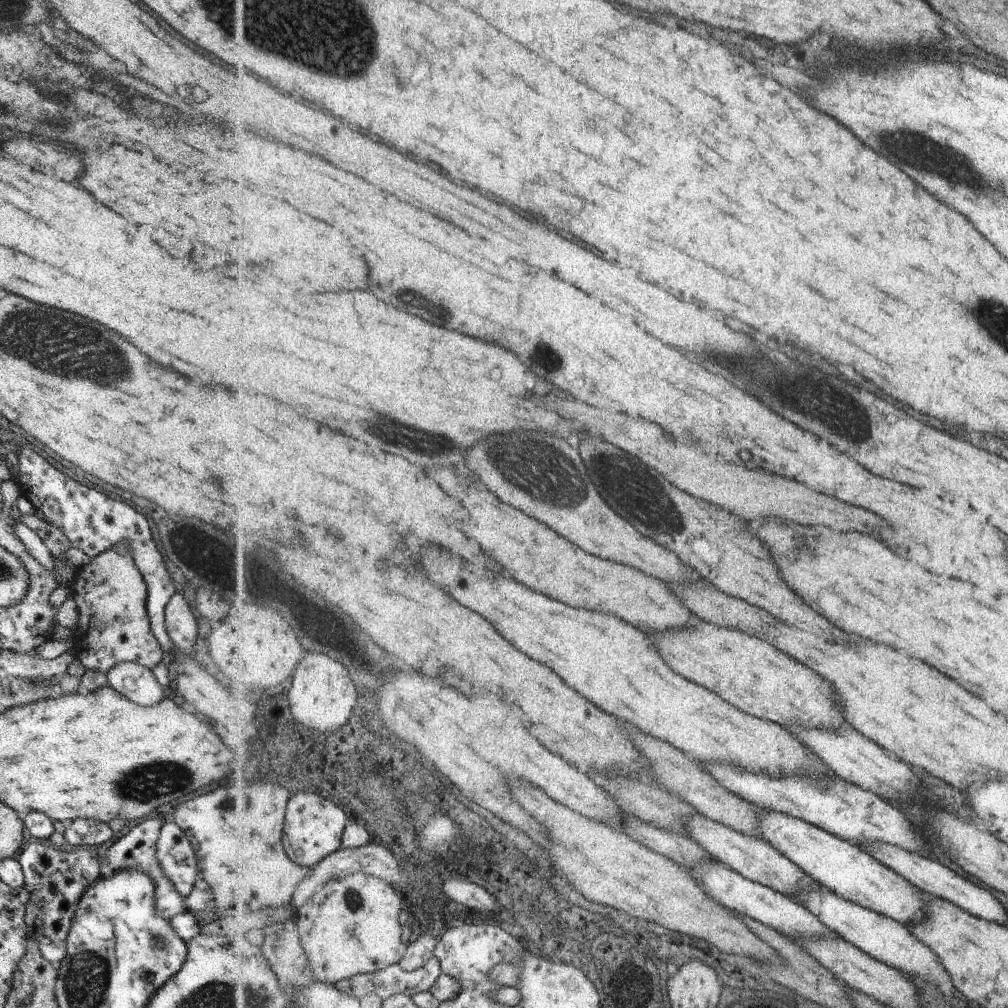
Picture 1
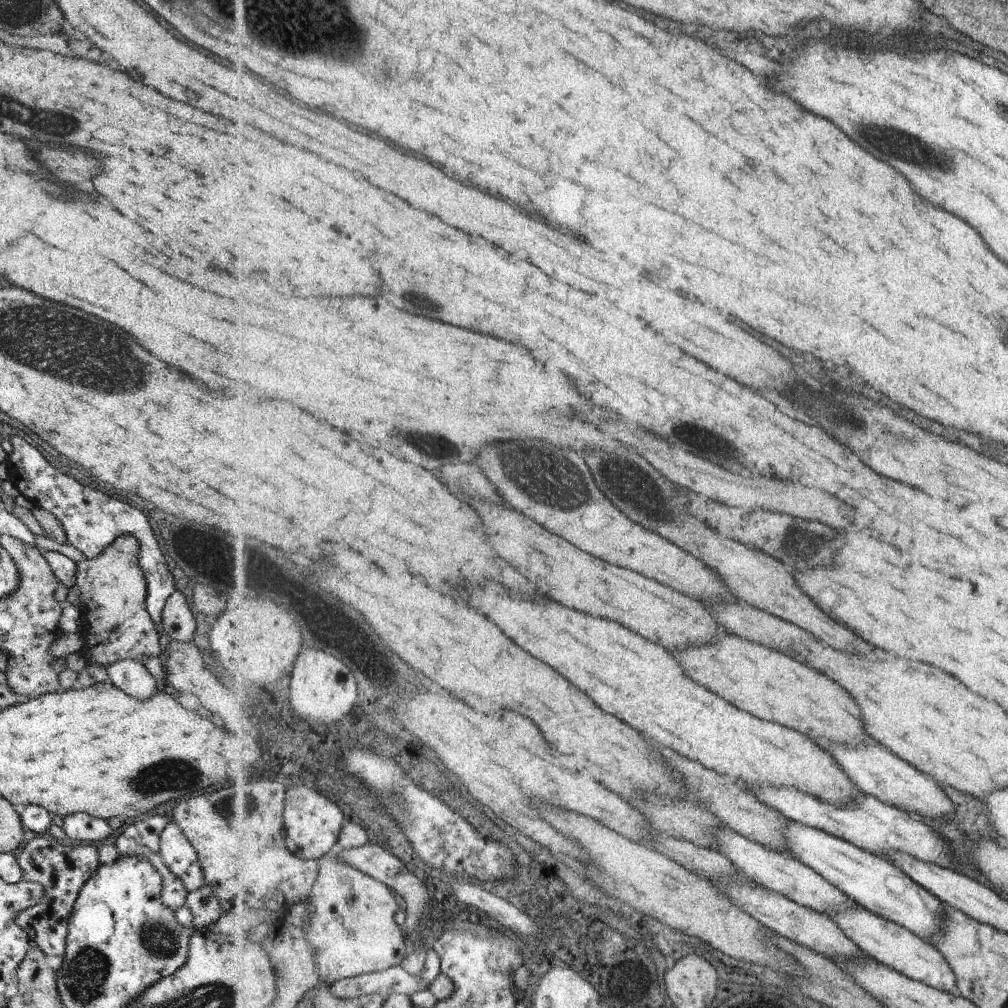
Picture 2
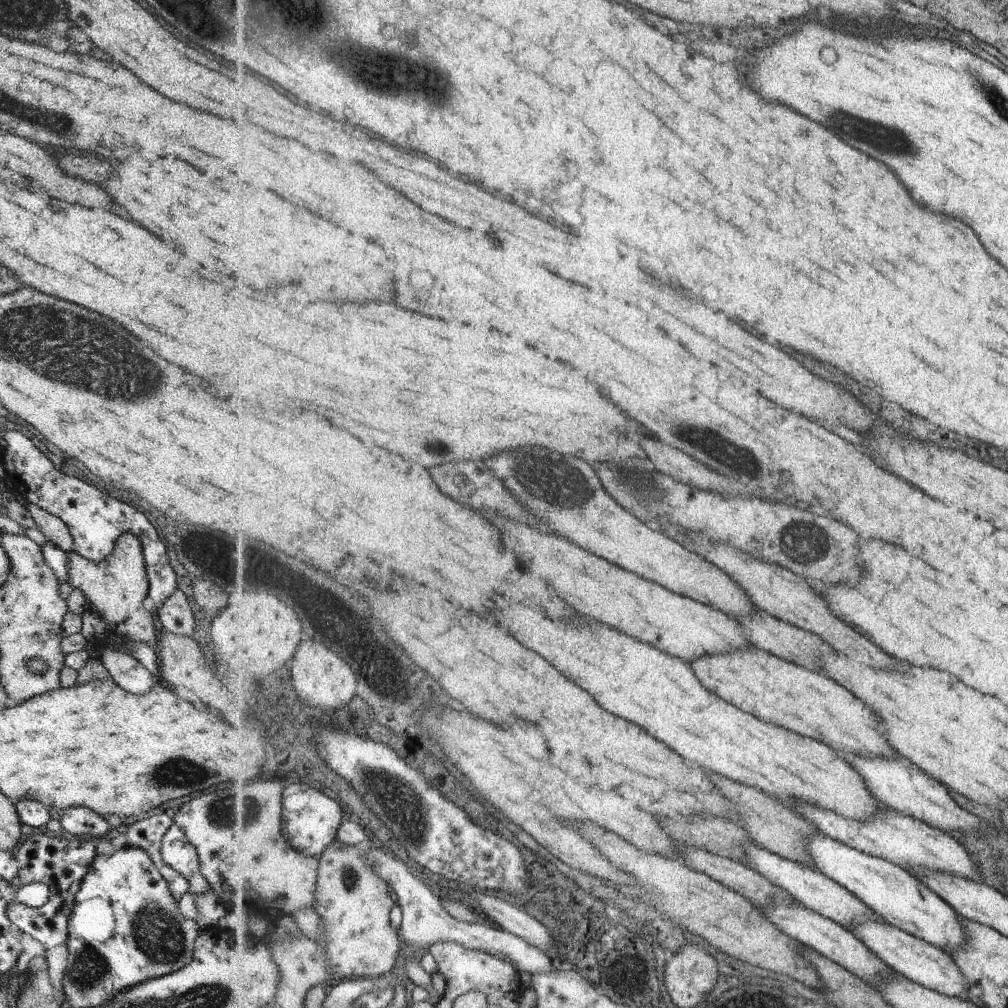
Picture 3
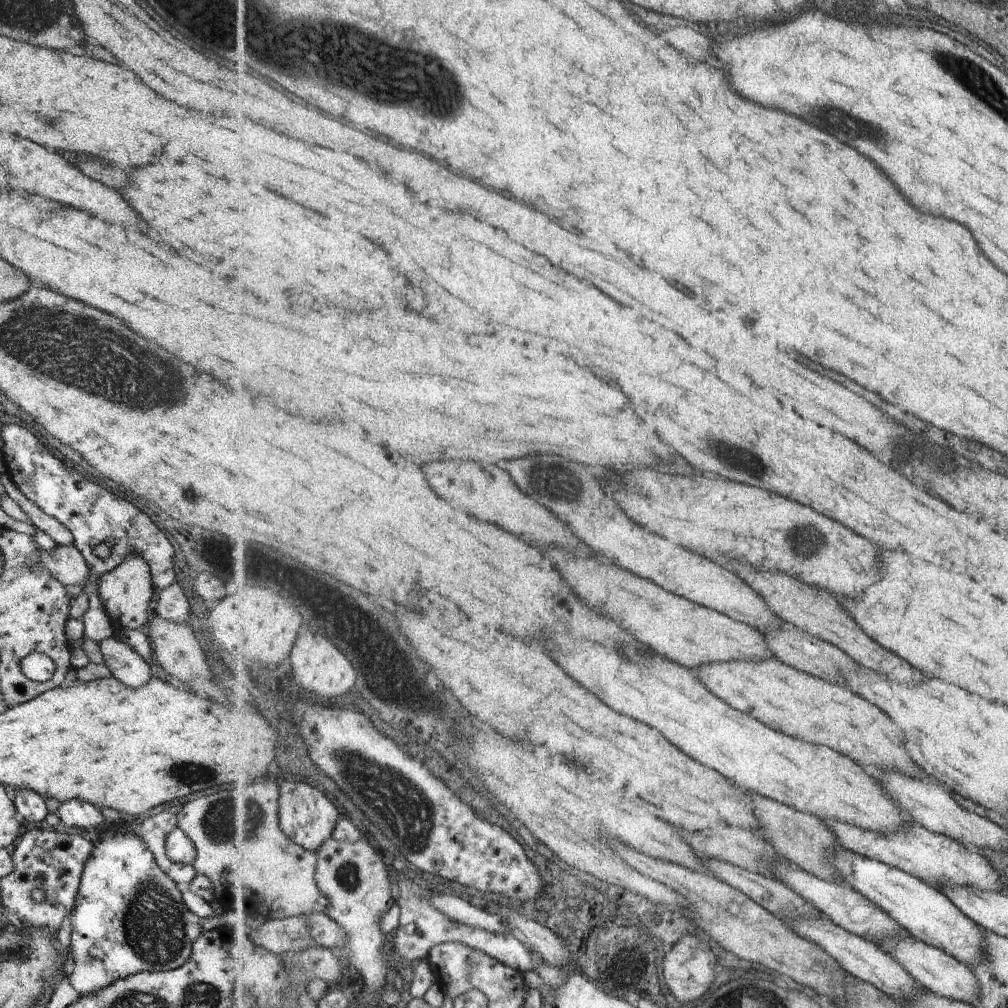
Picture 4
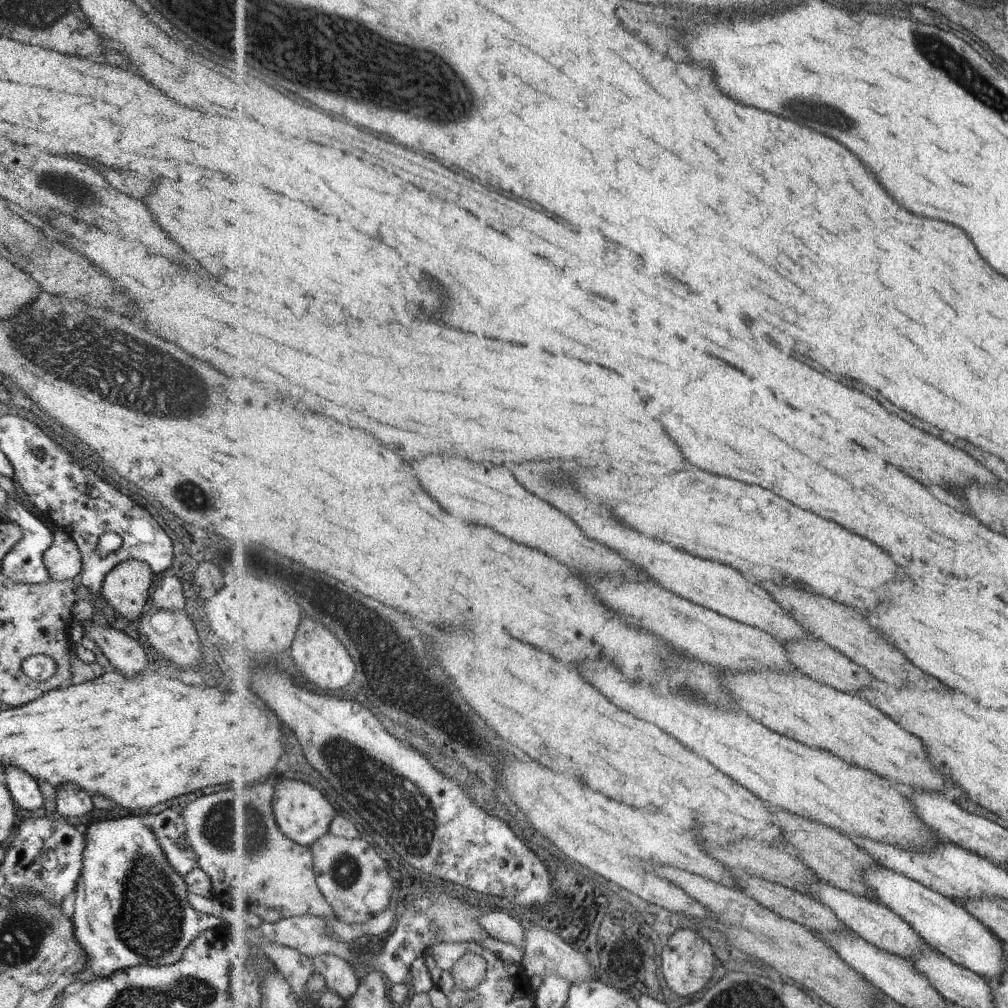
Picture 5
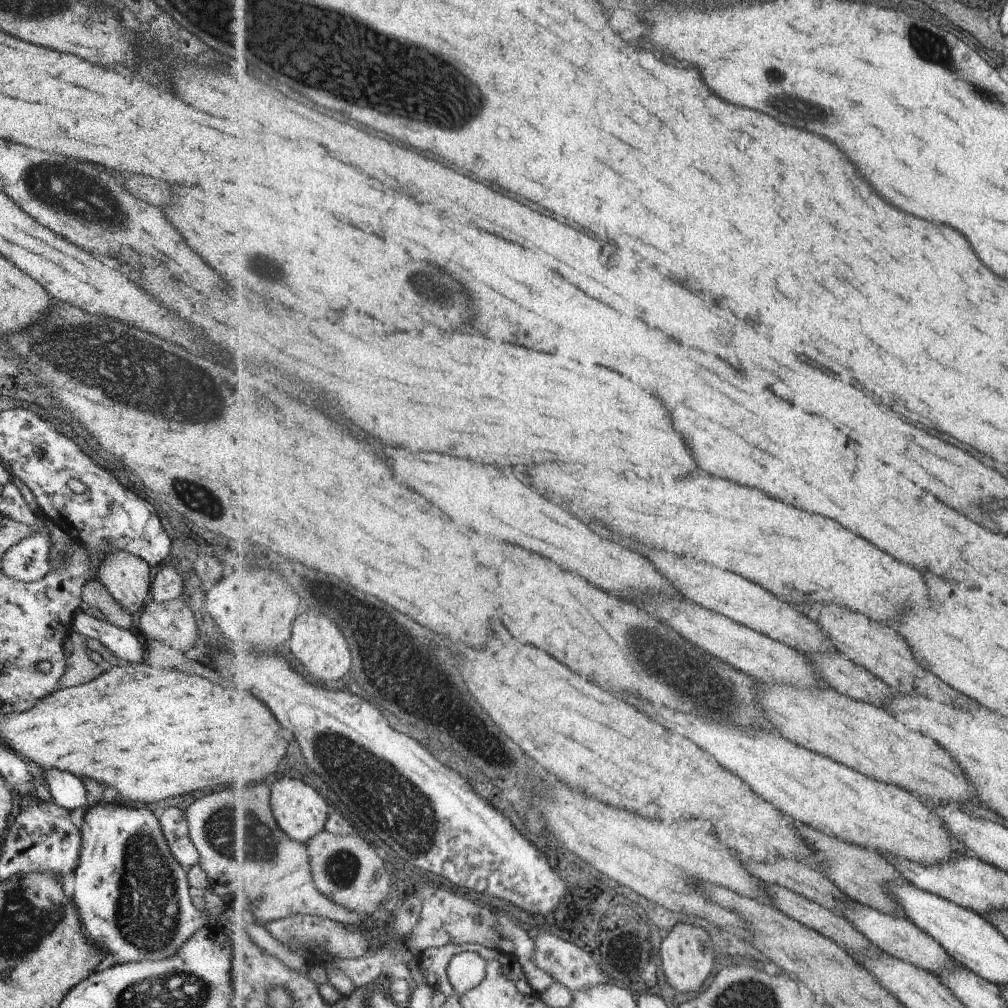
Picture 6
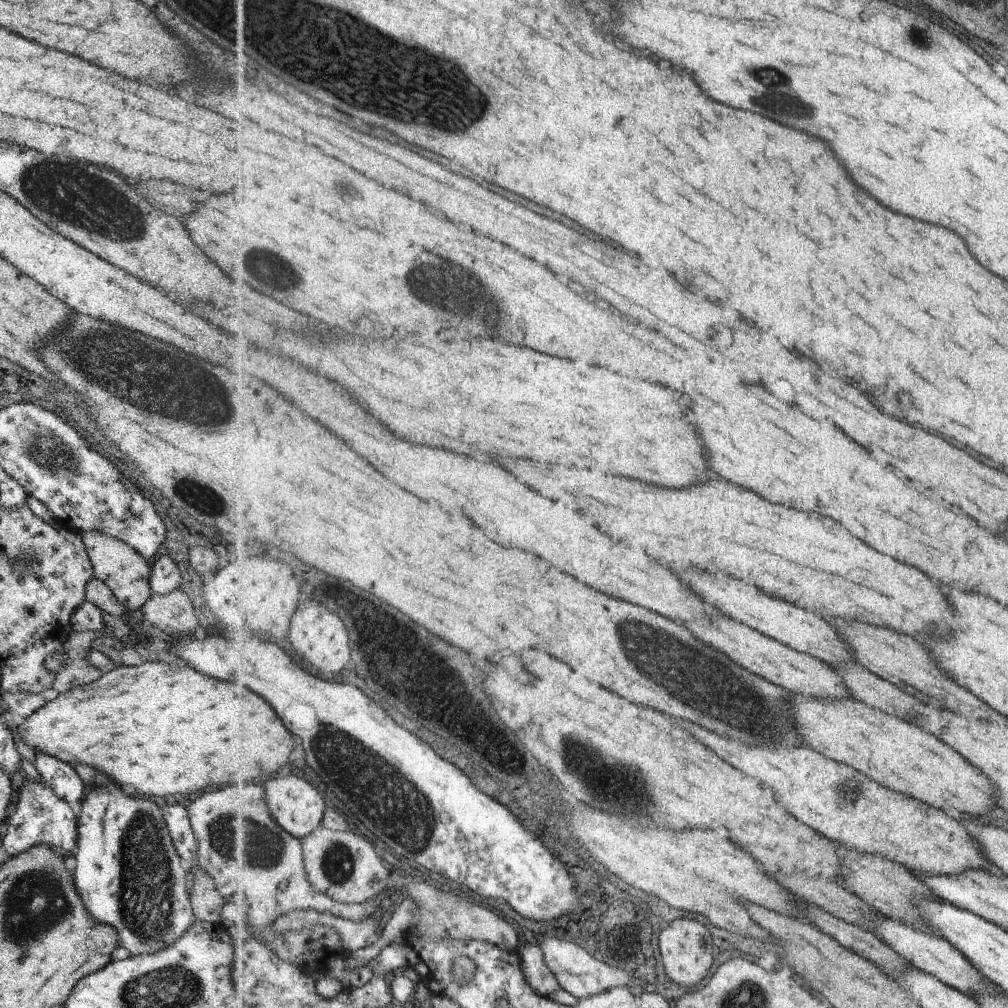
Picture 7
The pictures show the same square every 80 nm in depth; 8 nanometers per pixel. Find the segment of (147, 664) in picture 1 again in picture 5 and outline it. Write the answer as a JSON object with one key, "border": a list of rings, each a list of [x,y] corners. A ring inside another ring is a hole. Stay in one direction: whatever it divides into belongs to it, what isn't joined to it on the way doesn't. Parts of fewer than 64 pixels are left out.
{"border":[[[46,522],[52,532],[51,545],[43,552],[43,565],[51,581],[73,581],[81,568],[80,555],[69,536]],[[123,560],[103,578],[100,596],[116,615],[132,622],[141,616],[154,580],[155,576],[146,563]]]}

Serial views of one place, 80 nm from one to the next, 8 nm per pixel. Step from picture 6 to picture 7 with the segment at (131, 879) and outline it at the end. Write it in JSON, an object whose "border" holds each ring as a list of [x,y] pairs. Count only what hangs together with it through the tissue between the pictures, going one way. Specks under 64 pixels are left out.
{"border":[[[101,774],[93,787],[85,786],[84,797],[80,800],[73,884],[87,912],[97,922],[107,922],[117,930],[117,946],[128,950],[129,955],[152,953],[178,939],[196,920],[187,898],[186,866],[174,849],[161,804],[155,804],[149,797],[124,794],[124,789],[107,776],[103,776],[103,780],[99,778]]]}

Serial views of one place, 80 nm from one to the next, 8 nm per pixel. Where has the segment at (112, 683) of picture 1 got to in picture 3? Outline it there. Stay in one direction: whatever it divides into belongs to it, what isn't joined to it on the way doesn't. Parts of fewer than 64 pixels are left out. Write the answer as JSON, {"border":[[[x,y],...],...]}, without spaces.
{"border":[[[105,647],[98,654],[109,678],[124,692],[140,695],[147,692],[154,683],[153,675],[130,653]]]}

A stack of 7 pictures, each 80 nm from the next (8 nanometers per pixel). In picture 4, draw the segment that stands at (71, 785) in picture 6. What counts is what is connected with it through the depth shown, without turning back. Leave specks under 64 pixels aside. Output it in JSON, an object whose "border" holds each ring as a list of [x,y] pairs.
{"border":[[[77,798],[59,804],[56,815],[59,821],[68,828],[82,828],[82,830],[94,828],[101,831],[105,823],[95,807]]]}

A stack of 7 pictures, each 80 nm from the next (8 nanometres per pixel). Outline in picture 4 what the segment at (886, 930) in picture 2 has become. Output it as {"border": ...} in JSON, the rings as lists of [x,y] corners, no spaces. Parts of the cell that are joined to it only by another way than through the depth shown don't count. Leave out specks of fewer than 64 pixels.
{"border":[[[911,935],[901,936],[901,938],[885,938],[877,944],[887,954],[891,954],[917,982],[921,982],[926,990],[966,1004],[976,1006],[979,1002],[979,981],[973,974],[973,970],[942,949],[930,946]]]}

